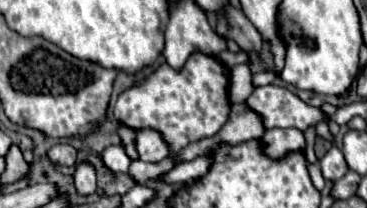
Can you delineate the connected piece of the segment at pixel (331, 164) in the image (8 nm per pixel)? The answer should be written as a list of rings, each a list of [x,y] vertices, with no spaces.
[[[331,148],[331,150],[319,160],[319,168],[321,168],[321,172],[323,172],[323,178],[325,178],[325,180],[331,180],[331,182],[339,180],[339,178],[349,170],[349,166],[347,166],[347,162],[345,162],[345,158],[343,158],[343,154],[341,154],[339,148]]]

